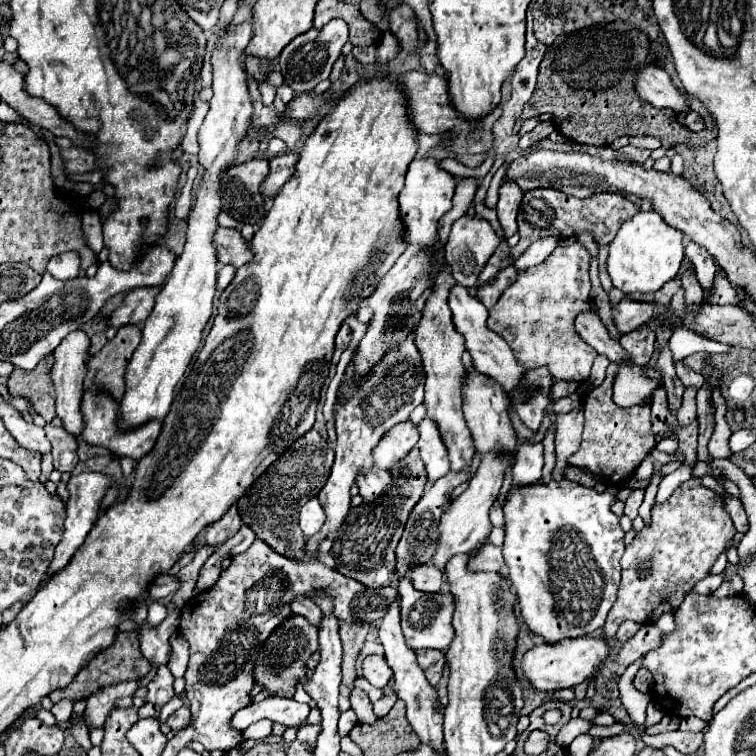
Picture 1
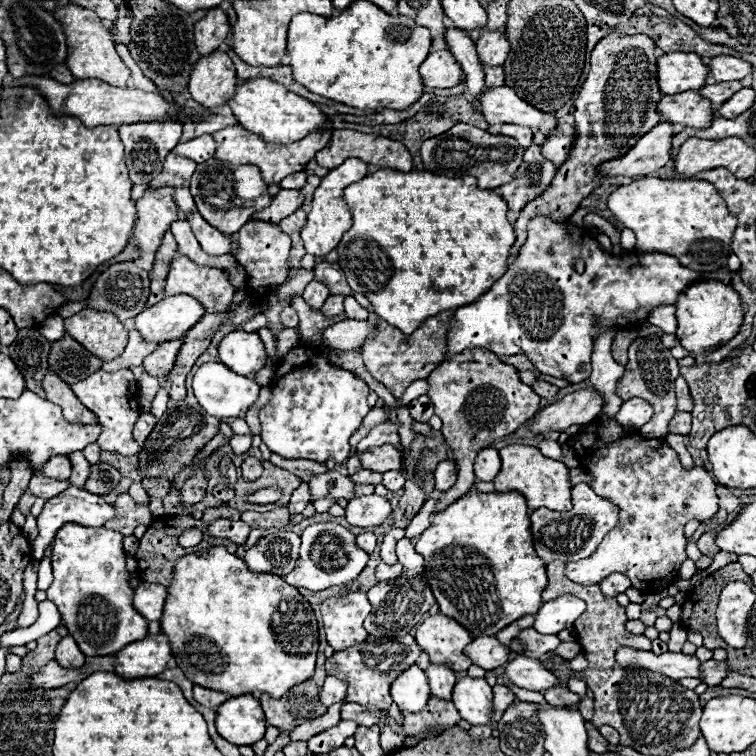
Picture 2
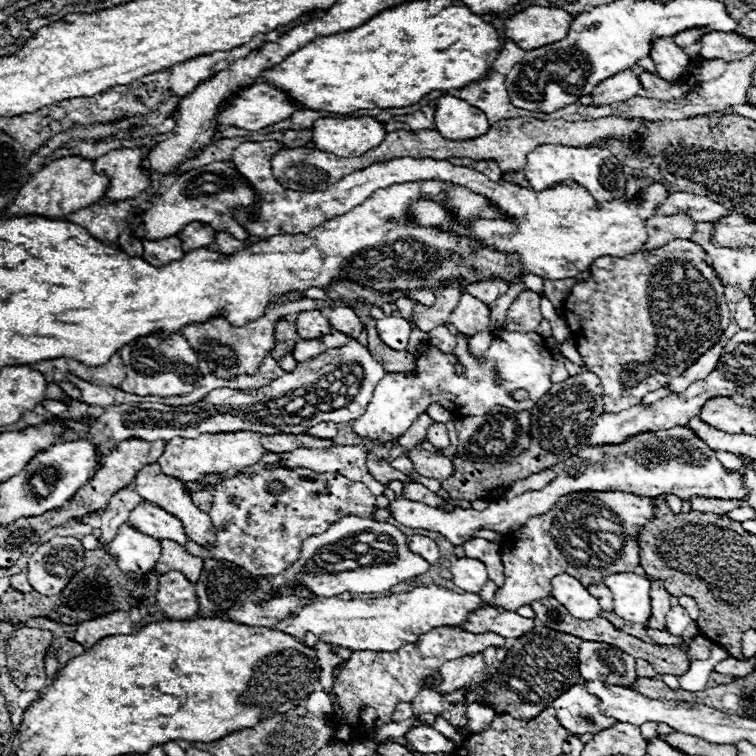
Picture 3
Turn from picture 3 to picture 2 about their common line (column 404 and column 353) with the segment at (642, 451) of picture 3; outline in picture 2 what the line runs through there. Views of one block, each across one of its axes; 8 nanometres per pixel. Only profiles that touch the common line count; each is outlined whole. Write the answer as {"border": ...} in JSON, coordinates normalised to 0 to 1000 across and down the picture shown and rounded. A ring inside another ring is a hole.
{"border":[[[500,653],[489,656],[474,656],[466,659],[458,669],[458,688],[466,696],[476,698],[489,698],[489,696],[503,696],[513,680],[519,677],[516,664]]]}

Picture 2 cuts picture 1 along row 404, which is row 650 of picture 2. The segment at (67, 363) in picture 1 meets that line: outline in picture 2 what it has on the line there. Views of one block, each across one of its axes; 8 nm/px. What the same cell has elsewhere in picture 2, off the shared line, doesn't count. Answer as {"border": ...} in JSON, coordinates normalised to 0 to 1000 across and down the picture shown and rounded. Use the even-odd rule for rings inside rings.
{"border":[[[87,841],[77,849],[74,857],[74,876],[79,876],[79,881],[111,881],[114,868],[106,862],[106,857],[101,854],[95,841]]]}

